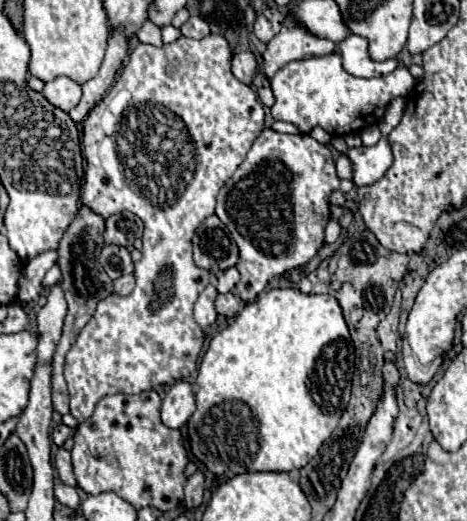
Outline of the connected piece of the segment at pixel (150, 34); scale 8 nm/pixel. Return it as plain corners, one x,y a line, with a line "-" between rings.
147,21
139,31
137,31
137,39
141,43
149,43
149,45
155,45
155,47
161,47
163,41
161,41
161,29
153,23
153,21

